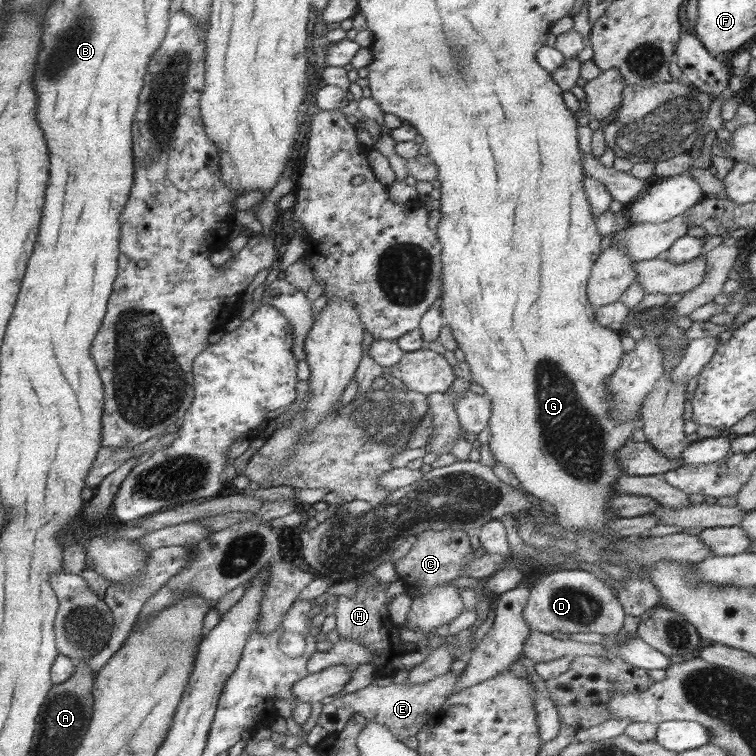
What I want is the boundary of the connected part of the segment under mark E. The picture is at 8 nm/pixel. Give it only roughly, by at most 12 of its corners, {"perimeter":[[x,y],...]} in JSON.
{"perimeter":[[461,672],[422,684],[371,684],[325,704],[317,724],[340,733],[352,715],[416,736]]}

